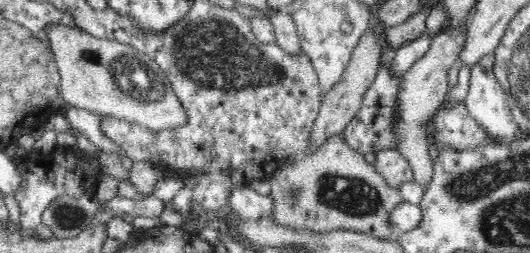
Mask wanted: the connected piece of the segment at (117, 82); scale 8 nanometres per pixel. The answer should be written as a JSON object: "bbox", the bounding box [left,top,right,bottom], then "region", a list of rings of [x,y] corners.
{"bbox":[43,21,190,133],"region":[[[50,21],[43,26],[45,38],[52,49],[59,75],[60,93],[64,101],[77,108],[84,108],[101,117],[110,116],[136,124],[141,130],[158,133],[162,130],[178,130],[188,124],[190,115],[184,103],[178,99],[166,74],[149,56],[132,46],[117,40],[99,39],[82,32],[77,27]]]}

